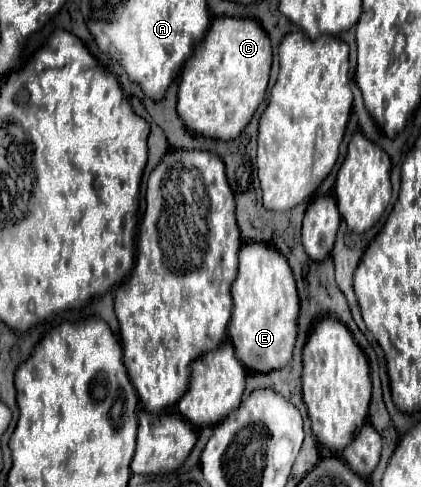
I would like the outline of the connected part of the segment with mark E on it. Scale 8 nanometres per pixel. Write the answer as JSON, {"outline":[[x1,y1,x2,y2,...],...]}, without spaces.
{"outline":[[247,241,239,251,239,271,231,287,233,313,229,321,229,339,235,347,237,359,259,373,281,369,291,361,297,337,299,297,293,271,287,257,267,243]]}

